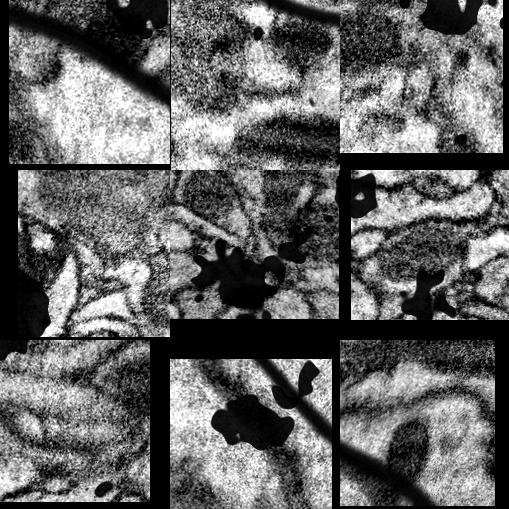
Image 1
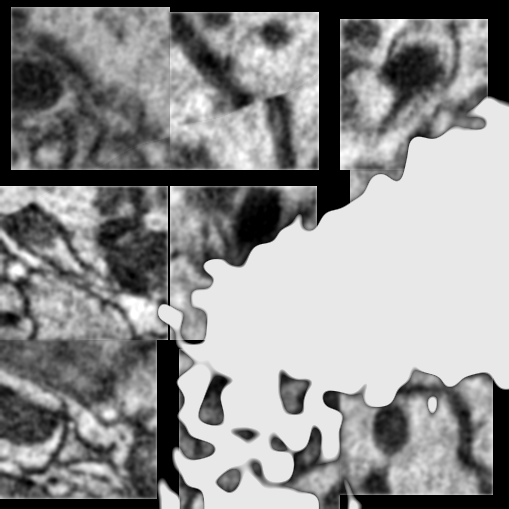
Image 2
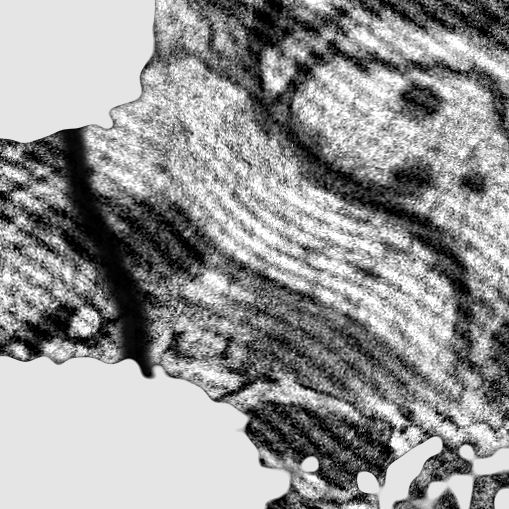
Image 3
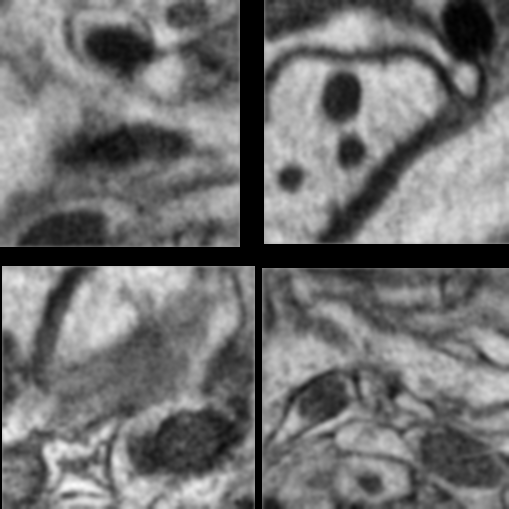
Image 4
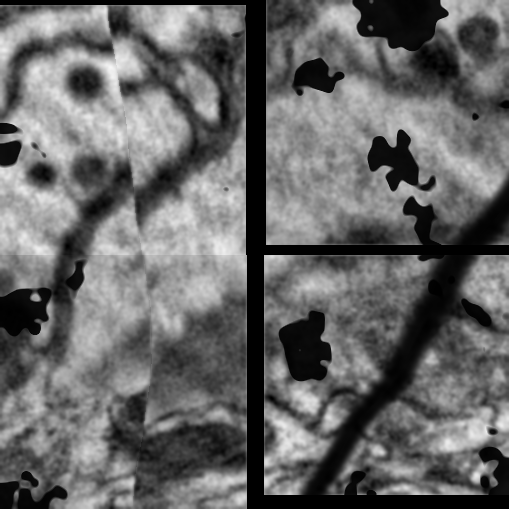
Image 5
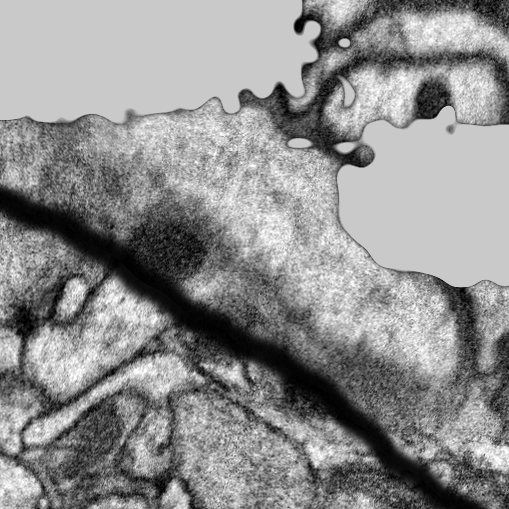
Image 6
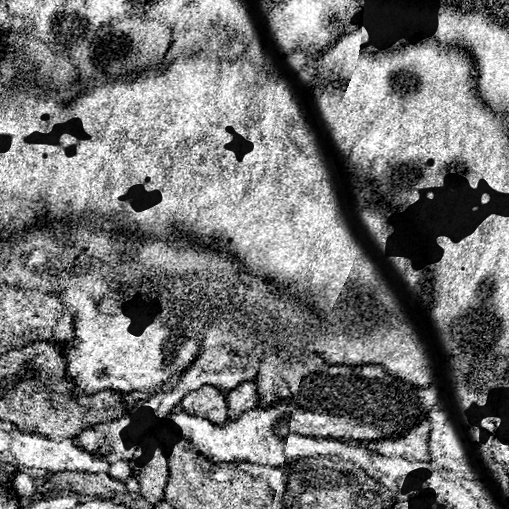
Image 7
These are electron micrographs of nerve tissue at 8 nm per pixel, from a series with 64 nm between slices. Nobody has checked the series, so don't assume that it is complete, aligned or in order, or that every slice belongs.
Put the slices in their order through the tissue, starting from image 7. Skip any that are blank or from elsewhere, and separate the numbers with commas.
7, 5, 3, 6, 2, 4, 1

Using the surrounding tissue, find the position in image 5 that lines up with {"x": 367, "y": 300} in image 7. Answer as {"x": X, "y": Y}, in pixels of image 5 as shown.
{"x": 176, "y": 356}

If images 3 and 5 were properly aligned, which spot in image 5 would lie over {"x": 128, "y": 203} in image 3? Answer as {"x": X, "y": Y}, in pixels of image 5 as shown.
{"x": 395, "y": 222}

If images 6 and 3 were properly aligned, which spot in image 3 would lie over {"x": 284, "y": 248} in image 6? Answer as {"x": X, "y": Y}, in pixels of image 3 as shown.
{"x": 274, "y": 248}

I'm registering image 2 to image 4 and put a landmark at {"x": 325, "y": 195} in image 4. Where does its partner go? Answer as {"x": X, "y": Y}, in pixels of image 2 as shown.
{"x": 238, "y": 54}

